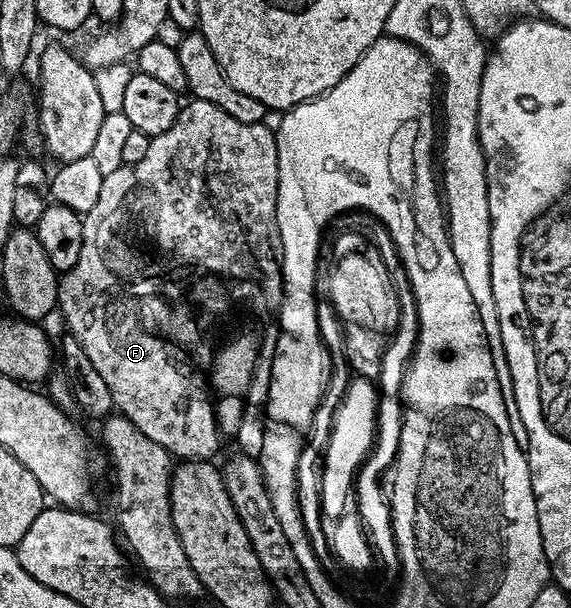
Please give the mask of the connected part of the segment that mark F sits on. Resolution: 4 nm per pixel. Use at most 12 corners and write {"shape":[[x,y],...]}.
{"shape":[[190,98],[84,212],[59,315],[181,461],[213,322],[281,305],[277,136]]}

